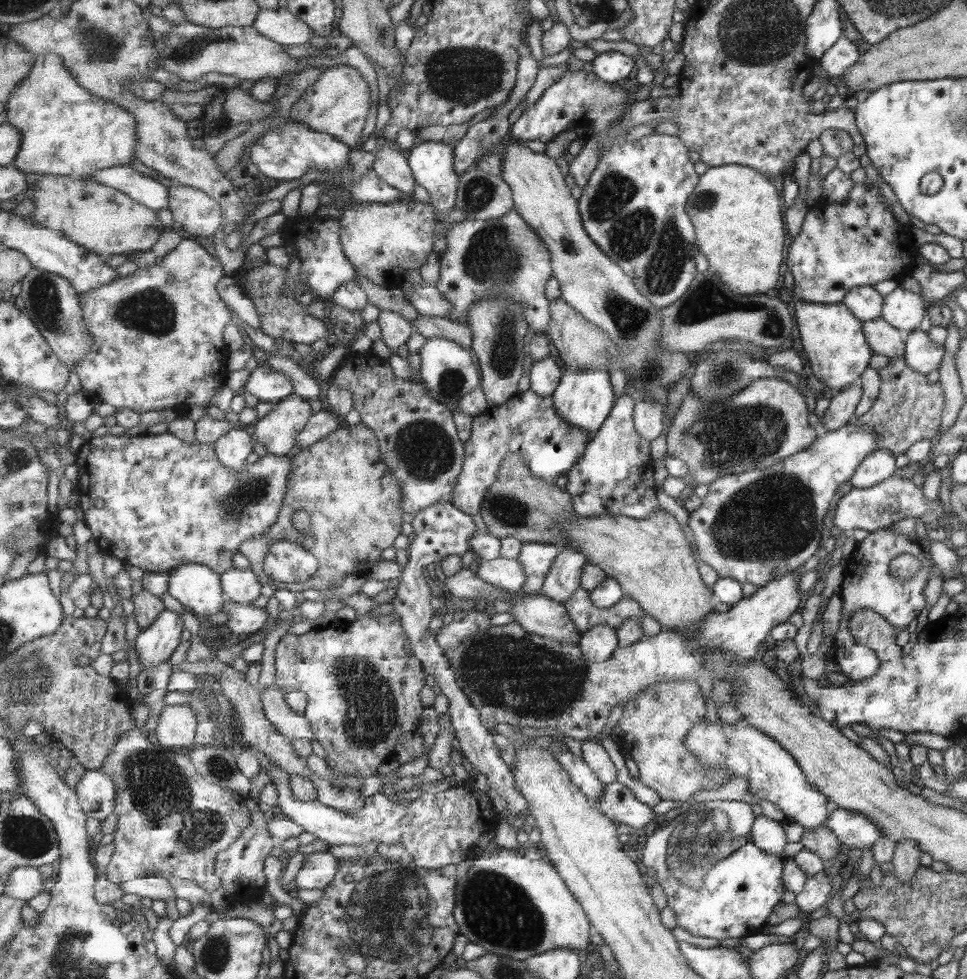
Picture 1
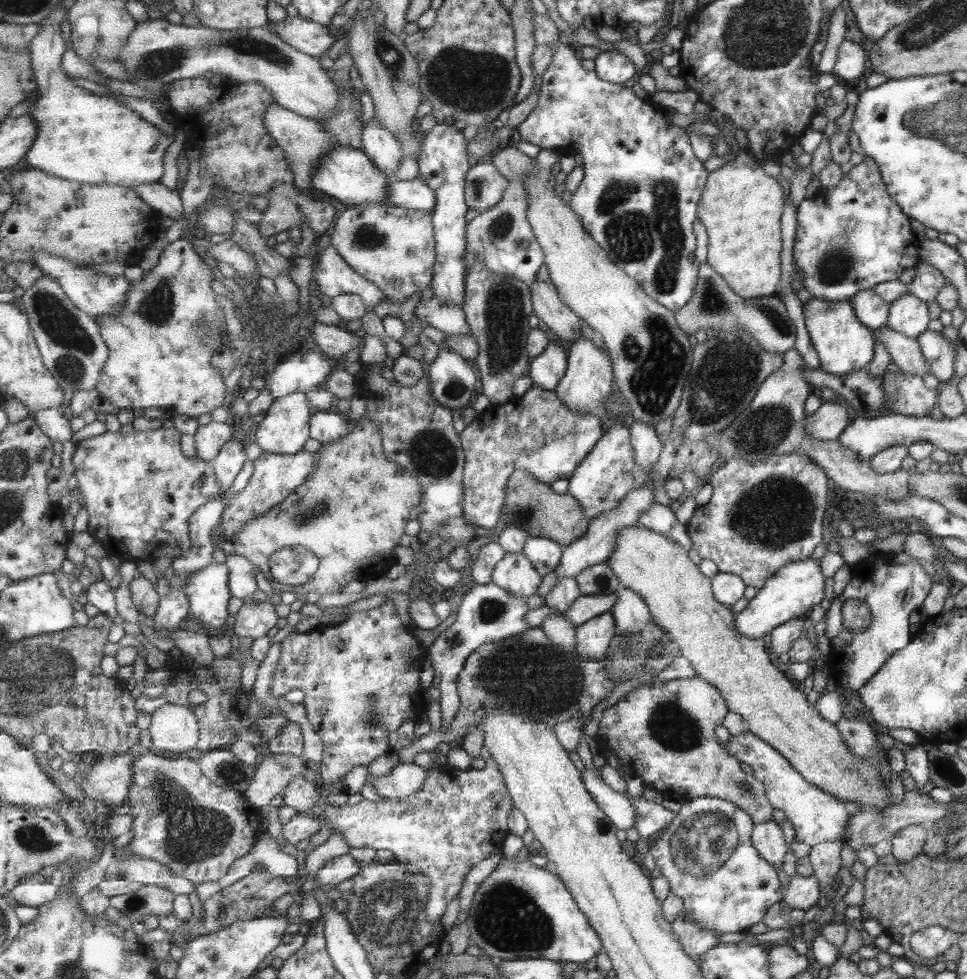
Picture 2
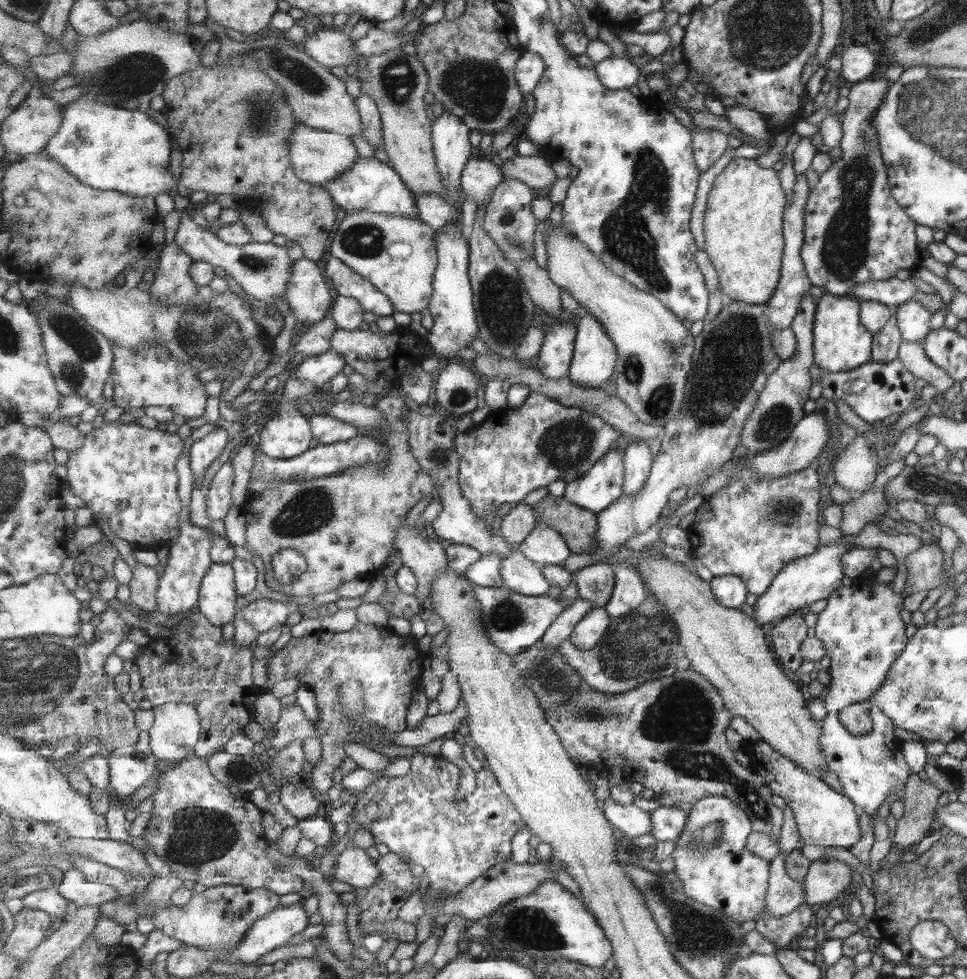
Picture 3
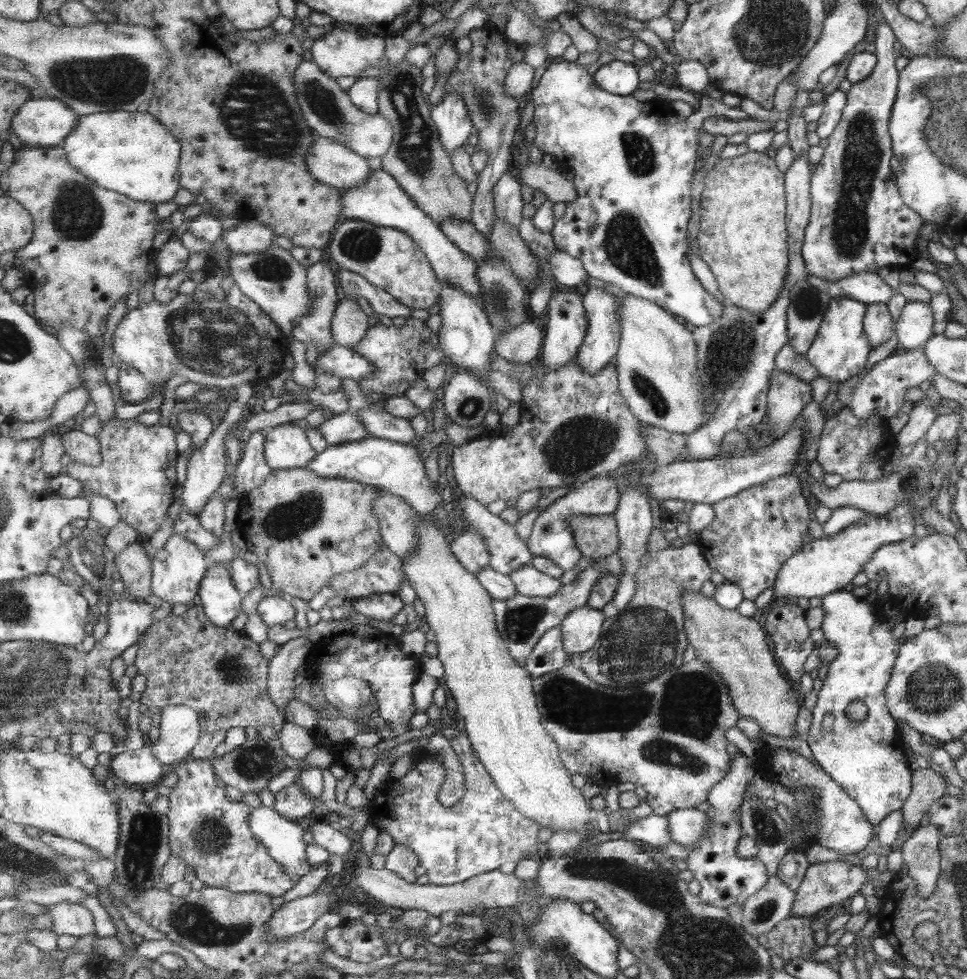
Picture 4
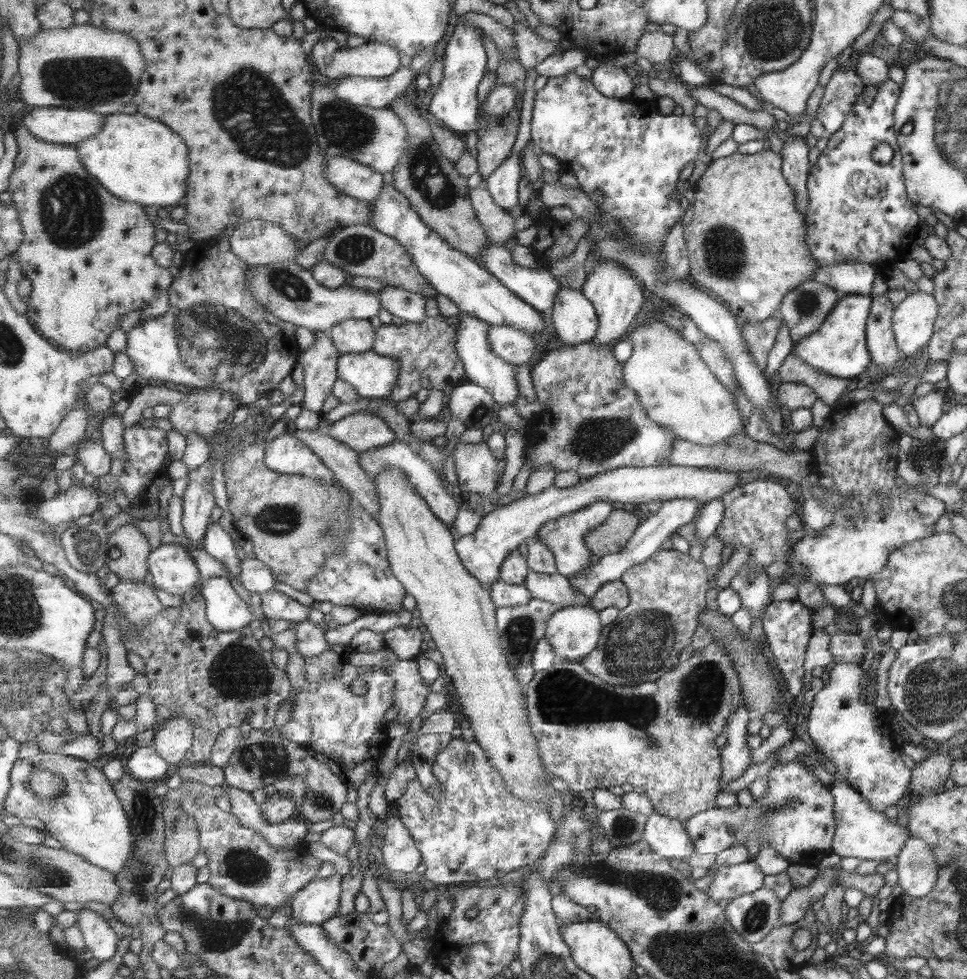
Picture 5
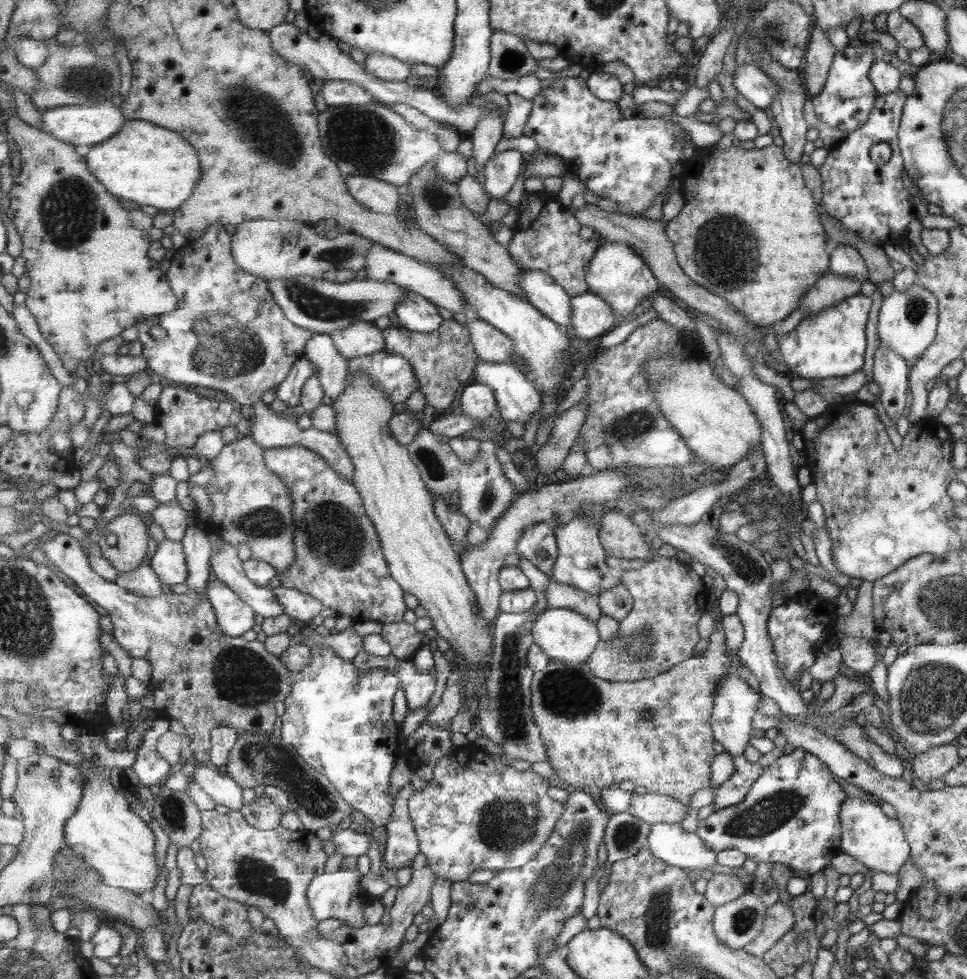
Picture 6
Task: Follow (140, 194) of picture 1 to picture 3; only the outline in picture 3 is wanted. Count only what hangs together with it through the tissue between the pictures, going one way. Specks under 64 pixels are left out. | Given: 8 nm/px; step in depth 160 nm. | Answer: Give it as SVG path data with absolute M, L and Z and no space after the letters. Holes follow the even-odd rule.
M181 212L180 221L178 235L174 242L189 253L195 261L210 262L213 263L213 266L223 268L239 284L242 284L242 287L251 296L255 296L259 300L273 303L275 300L279 300L281 296L287 300L287 283L293 260L289 258L285 247L277 246L273 242L255 242L244 245L227 244L215 232L207 231L197 222L193 222L193 217L189 216L189 214Z

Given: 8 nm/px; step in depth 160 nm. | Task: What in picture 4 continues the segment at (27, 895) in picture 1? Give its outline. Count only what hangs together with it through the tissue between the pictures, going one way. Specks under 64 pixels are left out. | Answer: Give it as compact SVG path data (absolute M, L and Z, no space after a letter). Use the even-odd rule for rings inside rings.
M65 901L46 904L45 907L52 918L52 928L60 937L65 934L80 937L94 933L94 915L81 904Z

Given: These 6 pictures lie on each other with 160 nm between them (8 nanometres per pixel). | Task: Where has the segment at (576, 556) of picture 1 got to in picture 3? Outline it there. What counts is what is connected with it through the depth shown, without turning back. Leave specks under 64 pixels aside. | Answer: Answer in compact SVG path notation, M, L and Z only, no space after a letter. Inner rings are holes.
M805 176L795 178L793 196L784 210L785 214L785 258L783 270L777 288L772 292L772 298L766 303L750 305L741 301L725 301L723 308L713 321L702 326L696 338L696 351L693 352L692 367L688 372L688 382L684 386L684 399L680 404L680 411L661 427L663 436L660 449L650 464L650 471L645 479L645 486L634 495L623 495L619 500L612 502L602 514L599 514L599 536L597 536L596 554L603 556L619 547L624 546L629 538L643 534L651 528L659 518L659 513L667 504L667 496L671 490L684 486L689 491L699 492L699 484L712 474L716 474L730 454L740 442L741 427L744 426L748 414L752 411L761 389L765 386L767 378L783 361L773 352L768 332L771 329L784 329L790 326L800 309L800 300L811 286L807 277L804 263L800 257L800 246L804 243L804 204L807 203L807 184Z

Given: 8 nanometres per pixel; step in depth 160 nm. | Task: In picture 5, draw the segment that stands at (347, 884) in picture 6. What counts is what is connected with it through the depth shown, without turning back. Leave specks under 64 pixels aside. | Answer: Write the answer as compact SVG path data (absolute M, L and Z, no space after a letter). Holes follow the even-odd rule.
M338 870L334 875L305 885L292 898L292 920L309 926L323 925L333 918L339 910L341 880L343 873Z

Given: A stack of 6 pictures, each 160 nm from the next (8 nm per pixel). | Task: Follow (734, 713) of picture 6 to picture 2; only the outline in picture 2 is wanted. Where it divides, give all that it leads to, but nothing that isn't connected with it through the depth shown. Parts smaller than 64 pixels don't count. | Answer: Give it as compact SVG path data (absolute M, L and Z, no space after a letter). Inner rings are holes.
M618 767L617 770L627 782L625 794L631 798L631 803L635 807L634 828L640 838L647 838L653 832L665 828L658 839L651 843L647 854L653 866L657 866L660 875L667 880L671 894L681 900L686 918L701 928L712 930L719 935L727 932L747 933L753 924L761 922L768 908L777 903L777 900L781 900L781 890L779 890L779 880L773 865L761 856L757 856L756 849L751 848L751 832L754 824L749 816L737 808L737 805L719 798L696 798L683 801L677 814L673 814L661 804L645 800L643 792L646 786L643 778L623 767Z

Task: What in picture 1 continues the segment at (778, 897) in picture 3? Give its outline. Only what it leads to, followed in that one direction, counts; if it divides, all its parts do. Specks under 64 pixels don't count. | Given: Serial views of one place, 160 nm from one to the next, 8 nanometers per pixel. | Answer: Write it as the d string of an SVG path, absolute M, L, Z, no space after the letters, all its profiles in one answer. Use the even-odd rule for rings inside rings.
M819 871L806 879L803 890L795 895L795 903L801 909L801 913L806 916L813 910L817 910L819 906L826 904L830 898L829 892L831 892L829 878Z

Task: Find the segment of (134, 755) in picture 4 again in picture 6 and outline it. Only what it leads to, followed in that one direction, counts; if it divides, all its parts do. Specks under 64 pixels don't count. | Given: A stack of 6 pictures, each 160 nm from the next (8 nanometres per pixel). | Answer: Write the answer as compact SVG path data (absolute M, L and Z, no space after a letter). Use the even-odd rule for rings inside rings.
M160 717L140 740L135 764L131 767L145 786L161 785L171 774L171 763L158 751L160 738L169 732L170 719Z

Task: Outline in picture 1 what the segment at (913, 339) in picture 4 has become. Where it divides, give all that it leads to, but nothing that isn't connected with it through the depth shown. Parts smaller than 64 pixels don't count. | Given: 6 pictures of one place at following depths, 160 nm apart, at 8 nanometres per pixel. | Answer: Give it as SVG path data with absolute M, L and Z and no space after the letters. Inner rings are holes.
M897 286L883 297L880 318L904 336L919 326L923 318L923 300L909 290Z

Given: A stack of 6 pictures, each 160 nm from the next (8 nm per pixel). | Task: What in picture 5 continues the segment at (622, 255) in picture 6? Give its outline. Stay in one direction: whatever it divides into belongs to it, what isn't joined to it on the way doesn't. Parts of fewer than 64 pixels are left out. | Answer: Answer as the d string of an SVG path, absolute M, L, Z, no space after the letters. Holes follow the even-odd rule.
M612 260L601 261L594 271L588 275L582 291L595 305L599 315L599 332L594 338L597 346L613 346L623 334L629 332L635 319L640 319L641 306L645 304L645 291L642 282L622 264Z

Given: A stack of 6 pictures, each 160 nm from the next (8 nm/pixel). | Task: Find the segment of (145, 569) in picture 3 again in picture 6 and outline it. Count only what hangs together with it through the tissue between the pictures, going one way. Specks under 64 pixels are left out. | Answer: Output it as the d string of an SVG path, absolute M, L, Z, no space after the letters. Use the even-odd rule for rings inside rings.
M127 510L103 529L98 549L118 572L131 572L143 565L149 542L149 529L141 514ZM109 534L117 536L117 546L108 544Z

